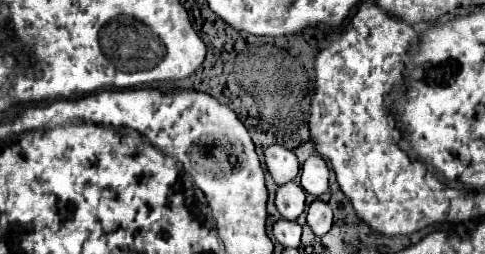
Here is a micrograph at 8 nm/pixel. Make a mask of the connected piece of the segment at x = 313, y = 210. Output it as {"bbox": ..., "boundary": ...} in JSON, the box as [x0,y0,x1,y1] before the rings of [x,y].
{"bbox":[307,199,333,235],"boundary":[[[315,199],[307,209],[307,223],[315,235],[325,235],[333,223],[333,211],[321,199]]]}

